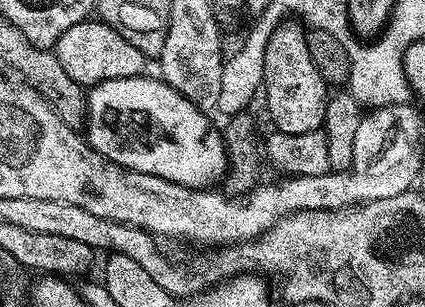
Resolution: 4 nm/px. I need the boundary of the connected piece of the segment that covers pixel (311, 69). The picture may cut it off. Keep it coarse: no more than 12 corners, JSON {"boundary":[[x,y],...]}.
{"boundary":[[300,23],[276,25],[263,66],[272,127],[316,132],[331,95]]}

